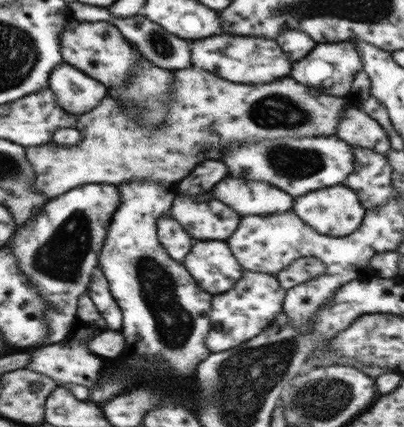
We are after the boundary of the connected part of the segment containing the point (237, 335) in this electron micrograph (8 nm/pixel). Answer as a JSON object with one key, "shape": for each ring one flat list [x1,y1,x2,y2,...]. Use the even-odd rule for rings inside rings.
{"shape":[[244,270,233,288,215,295,212,300,211,328,205,341,206,347,212,353,223,352,259,336,284,310,285,294,286,290,279,284,276,275]]}

